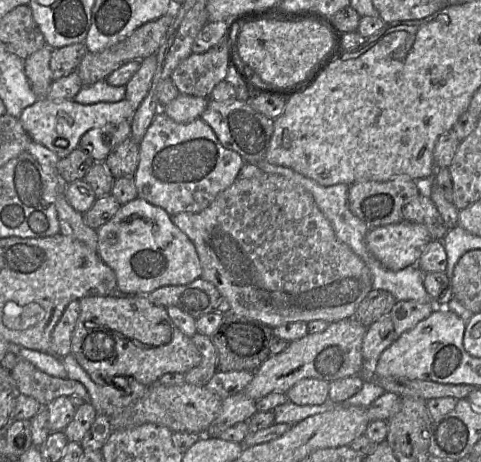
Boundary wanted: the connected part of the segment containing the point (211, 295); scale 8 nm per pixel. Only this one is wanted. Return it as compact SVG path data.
M198 278L186 285L163 286L147 295L155 305L176 306L194 319L208 314L227 314L230 304L218 289L203 278Z

